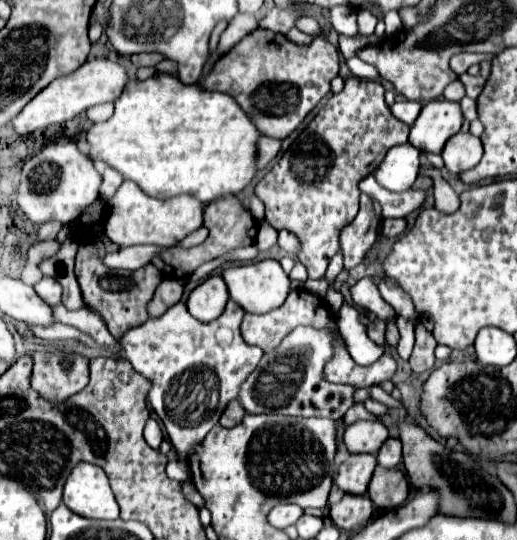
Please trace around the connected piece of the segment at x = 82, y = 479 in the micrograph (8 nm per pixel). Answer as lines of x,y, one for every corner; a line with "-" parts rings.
80,462
68,476
64,486
64,504
84,518
116,520
120,516
106,472
88,462

